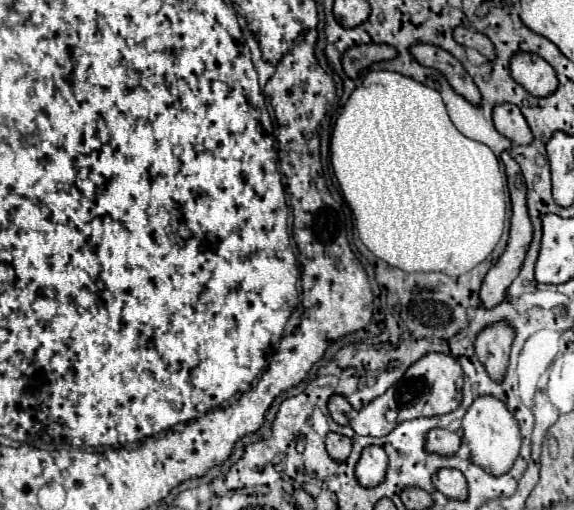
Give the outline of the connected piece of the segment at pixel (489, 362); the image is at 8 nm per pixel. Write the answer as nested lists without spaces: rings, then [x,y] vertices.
[[[498,321],[494,325],[486,325],[486,329],[482,329],[474,341],[476,357],[496,381],[504,377],[514,335],[514,327],[508,321]]]

